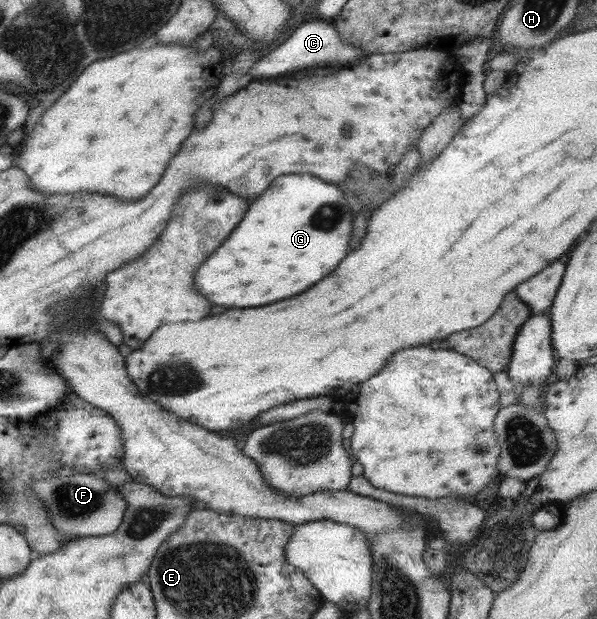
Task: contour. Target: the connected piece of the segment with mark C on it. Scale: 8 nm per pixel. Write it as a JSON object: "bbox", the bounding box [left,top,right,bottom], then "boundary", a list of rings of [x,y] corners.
{"bbox":[248,18,366,80],"boundary":[[[305,18],[284,42],[272,49],[267,56],[257,60],[257,63],[251,66],[248,73],[251,75],[251,80],[269,80],[269,78],[277,75],[294,74],[303,68],[317,68],[325,65],[341,68],[341,66],[349,66],[349,64],[357,62],[358,58],[361,59],[366,56],[350,44],[341,42],[337,31],[328,21]]]}

